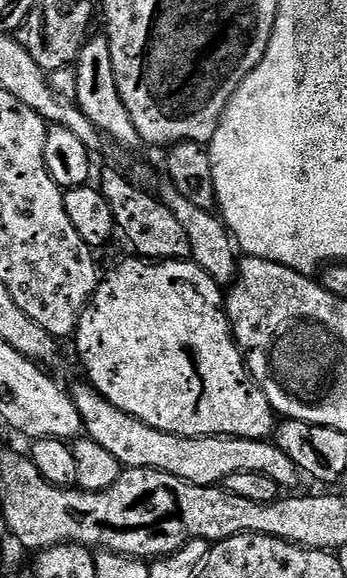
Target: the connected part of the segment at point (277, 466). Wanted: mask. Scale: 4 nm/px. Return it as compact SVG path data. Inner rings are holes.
M91 384L84 386L71 387L72 403L74 408L78 408L78 416L83 433L89 438L93 438L114 460L120 462L121 467L130 470L157 470L166 472L170 476L178 476L195 486L220 486L230 476L238 472L258 472L258 476L270 476L277 486L287 488L287 486L296 486L302 481L302 475L296 466L286 456L272 440L261 440L259 438L231 438L223 434L222 436L206 436L205 438L187 438L178 436L170 432L162 432L158 428L150 428L142 420L114 408Z

